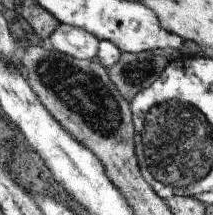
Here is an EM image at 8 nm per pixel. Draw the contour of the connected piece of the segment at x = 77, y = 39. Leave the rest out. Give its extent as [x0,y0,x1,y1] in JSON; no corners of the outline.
[50,24,100,60]

